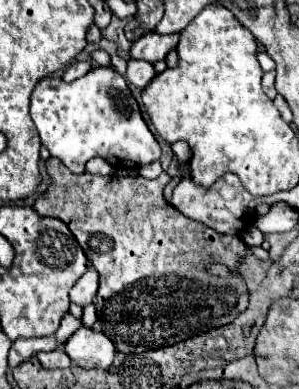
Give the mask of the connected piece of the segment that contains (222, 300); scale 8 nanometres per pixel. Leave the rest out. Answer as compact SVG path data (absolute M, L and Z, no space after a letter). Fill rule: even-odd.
M49 157L45 161L51 183L43 195L37 197L35 209L39 215L61 219L77 243L85 251L87 259L99 273L97 313L103 333L115 343L121 353L141 353L147 349L185 341L207 329L221 327L233 321L249 305L249 291L245 277L239 271L239 263L245 261L247 247L239 235L223 235L215 229L185 217L163 197L163 187L169 181L167 173L157 179L145 179L141 175L109 175L99 177L91 173L73 175L59 159ZM211 265L223 265L229 269L227 277L209 273Z

